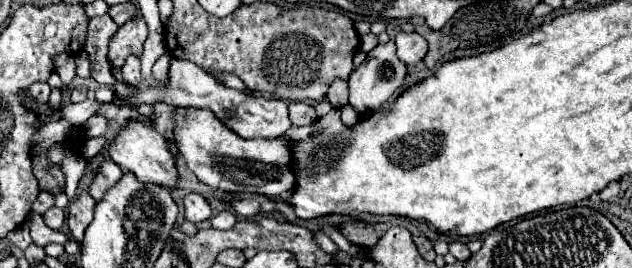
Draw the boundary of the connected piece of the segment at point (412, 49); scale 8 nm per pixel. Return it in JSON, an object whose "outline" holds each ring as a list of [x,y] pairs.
{"outline":[[[398,33],[394,43],[396,43],[398,59],[404,61],[406,65],[414,65],[414,63],[422,61],[428,51],[426,39],[418,33]]]}

